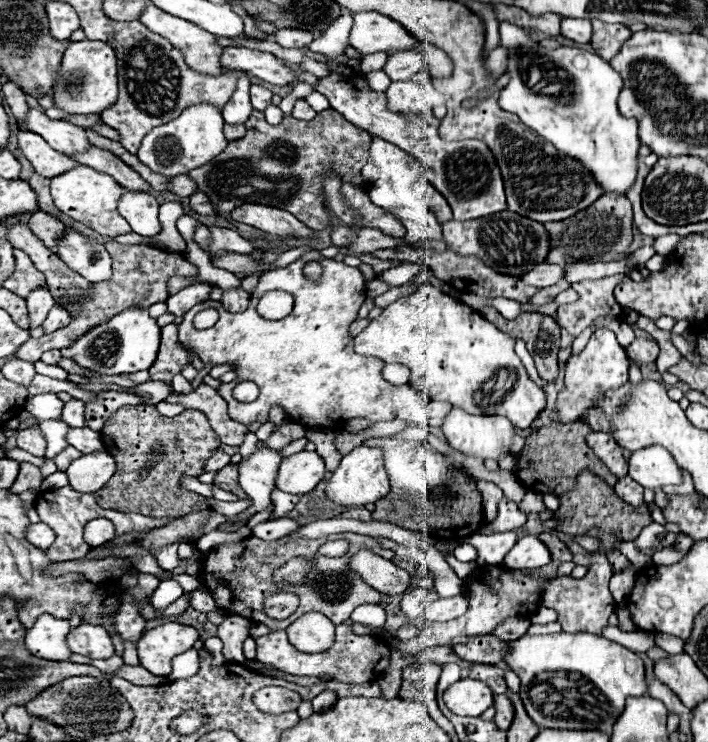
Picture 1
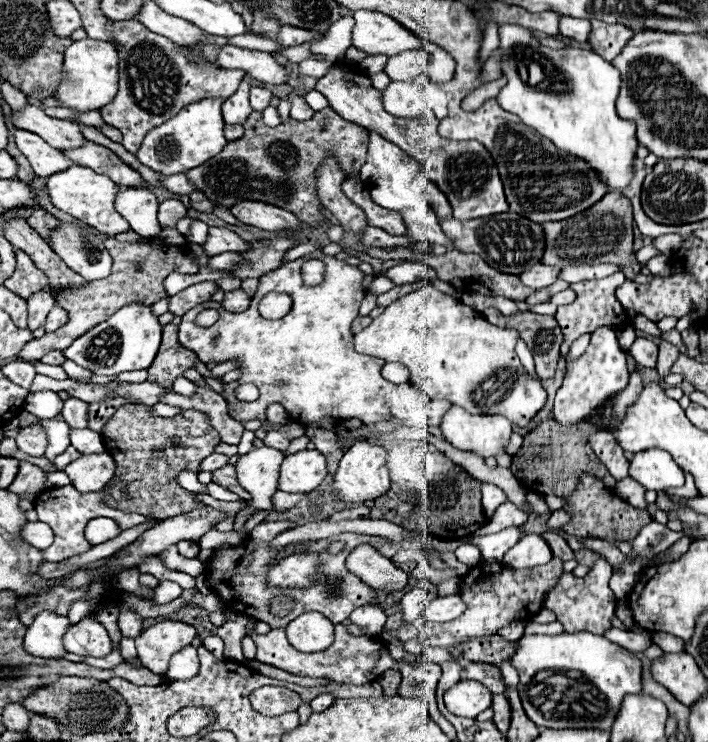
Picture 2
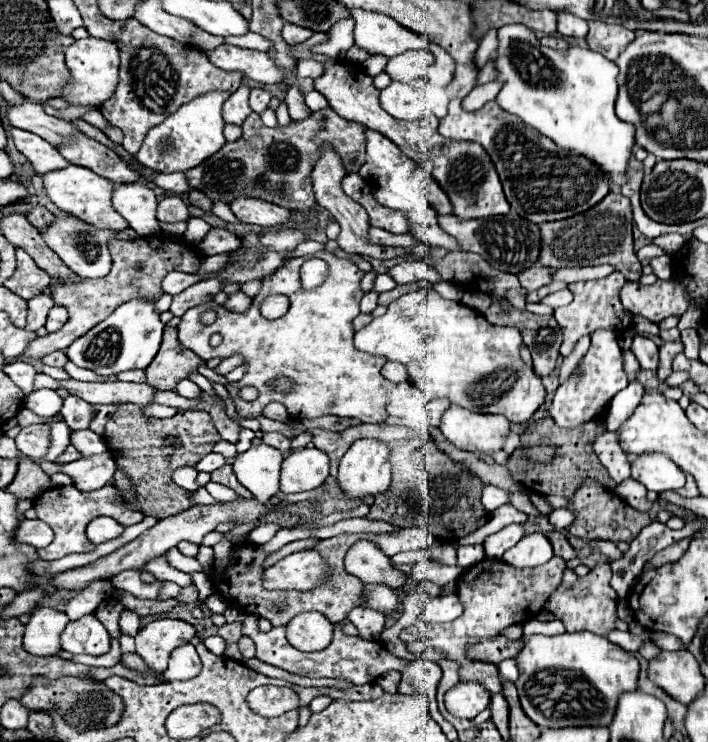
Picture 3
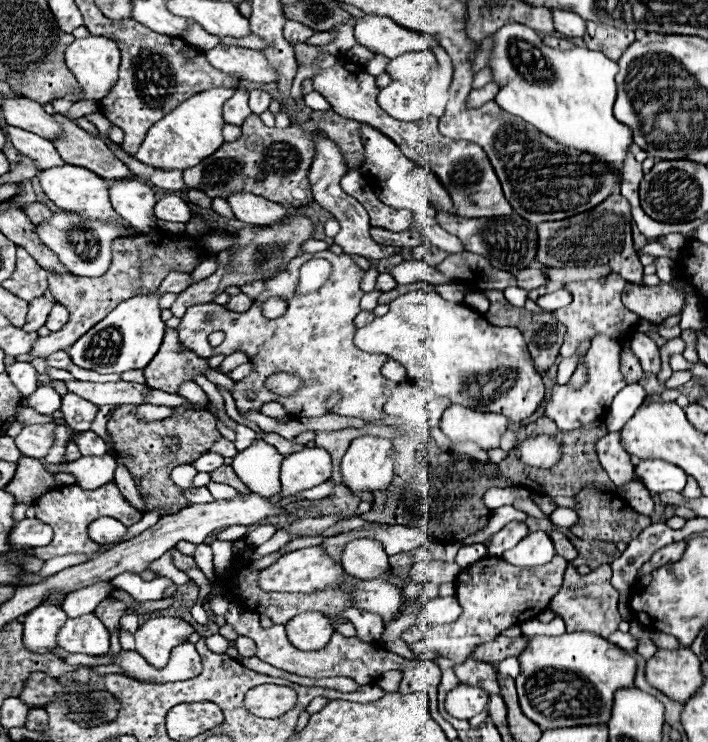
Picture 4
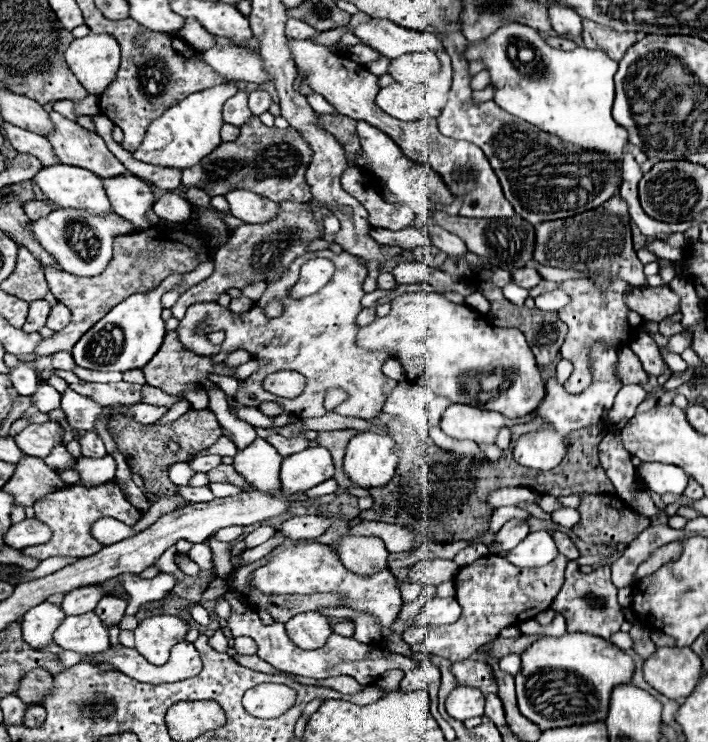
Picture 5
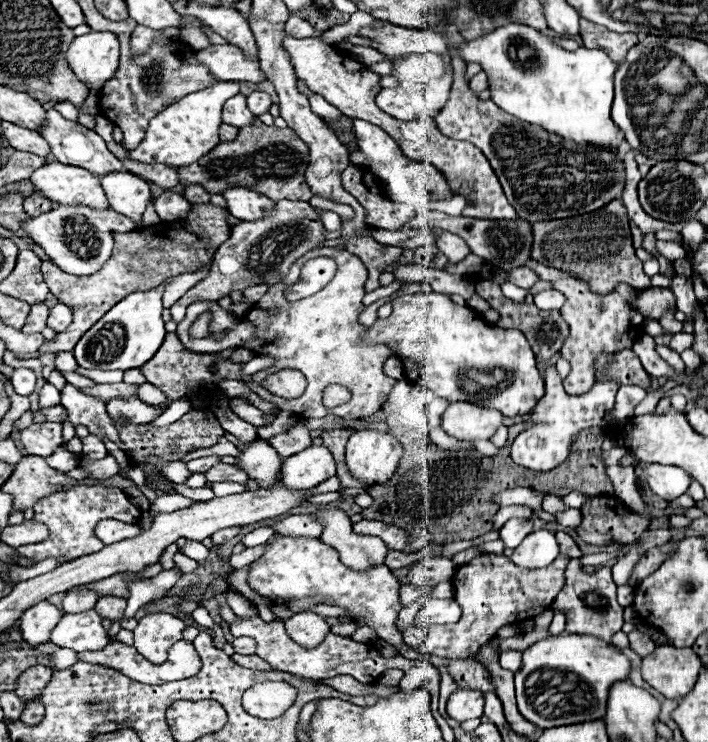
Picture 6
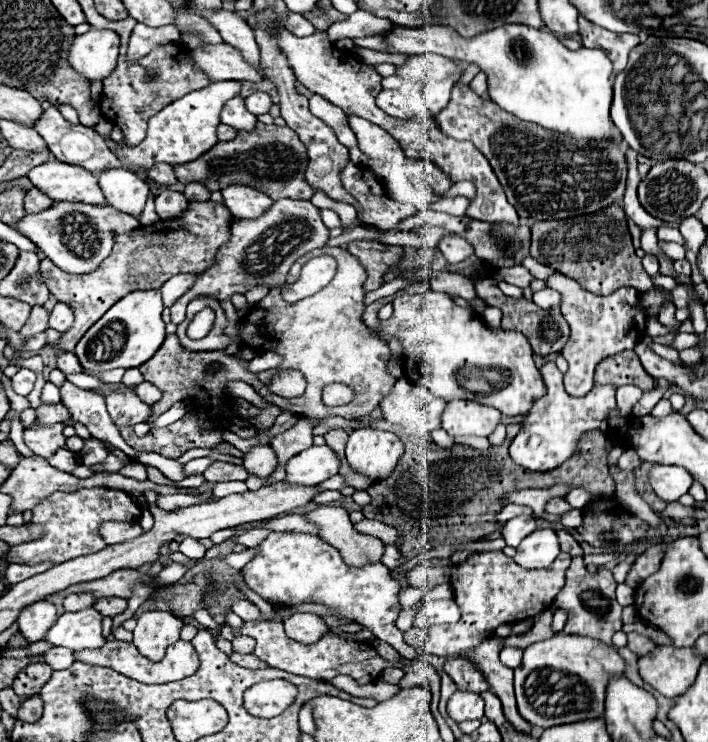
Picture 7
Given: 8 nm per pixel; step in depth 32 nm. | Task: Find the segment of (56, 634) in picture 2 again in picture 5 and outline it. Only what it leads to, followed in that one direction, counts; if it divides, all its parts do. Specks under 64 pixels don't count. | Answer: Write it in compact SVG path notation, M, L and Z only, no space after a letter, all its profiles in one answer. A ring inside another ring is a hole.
M42 602L42 604L30 608L22 616L22 622L20 622L26 644L30 644L34 650L52 644L50 636L54 634L54 628L62 622L62 616L66 616L66 614L50 602Z

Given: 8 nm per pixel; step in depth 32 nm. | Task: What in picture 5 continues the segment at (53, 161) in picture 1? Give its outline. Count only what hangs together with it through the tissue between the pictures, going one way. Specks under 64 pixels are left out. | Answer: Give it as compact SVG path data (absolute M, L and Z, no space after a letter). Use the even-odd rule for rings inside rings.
M8 122L2 124L2 130L4 130L4 136L10 140L10 144L18 150L18 152L26 152L26 154L32 154L36 158L42 160L42 166L46 164L58 164L60 160L56 158L50 142L36 134L36 132L30 132L30 130L24 130L24 128L18 128L18 126L12 126Z

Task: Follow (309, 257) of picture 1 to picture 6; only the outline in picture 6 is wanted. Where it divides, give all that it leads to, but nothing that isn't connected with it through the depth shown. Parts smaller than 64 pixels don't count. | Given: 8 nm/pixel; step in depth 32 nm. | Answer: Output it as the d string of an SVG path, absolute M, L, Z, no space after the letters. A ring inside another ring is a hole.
M316 248L312 252L308 252L306 256L298 258L292 266L290 272L286 274L282 284L276 284L274 288L268 288L268 292L260 298L258 304L254 304L254 308L250 312L246 312L246 316L238 316L238 318L230 318L226 314L224 308L218 306L218 302L214 300L198 300L192 302L188 306L186 318L178 324L178 338L184 344L186 350L190 352L222 352L226 348L248 348L252 350L256 356L274 356L278 358L276 366L266 368L262 372L254 374L254 382L250 382L250 390L254 390L260 398L274 402L280 410L290 410L296 414L304 414L304 418L324 418L328 414L346 418L346 420L354 420L354 418L364 418L364 416L372 416L376 410L380 410L380 406L384 404L384 400L388 398L390 390L394 388L396 380L388 378L384 374L384 362L392 356L388 346L382 344L364 344L362 342L362 332L366 330L360 322L358 316L364 310L362 298L364 298L364 282L368 278L368 272L364 268L364 264L350 252L346 250L338 250L338 248ZM318 256L330 256L336 260L338 264L338 272L332 278L332 282L328 286L324 286L320 292L316 292L314 296L302 298L298 302L288 302L284 298L284 288L294 284L300 278L300 268L304 262L308 262L310 258L318 258ZM274 308L276 314L270 314L268 310ZM210 310L214 314L212 324L210 324L210 336L206 338L190 338L188 336L188 328L190 324L204 312ZM230 330L224 338L216 340L214 334L218 332L226 332ZM280 370L300 370L306 380L306 392L300 398L294 400L286 400L280 398L272 392L268 392L266 388L258 386L262 380L266 380L266 376L280 372ZM328 384L342 384L352 392L352 400L338 406L338 408L326 408L322 404L322 390Z

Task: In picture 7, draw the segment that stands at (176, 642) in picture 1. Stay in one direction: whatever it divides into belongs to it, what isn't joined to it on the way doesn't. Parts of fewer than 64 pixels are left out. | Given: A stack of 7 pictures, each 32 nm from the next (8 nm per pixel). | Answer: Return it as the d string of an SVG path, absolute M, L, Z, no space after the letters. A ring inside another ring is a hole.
M162 610L142 612L132 632L134 634L132 642L148 660L162 660L166 648L180 640L182 626L184 622L170 612L162 612Z

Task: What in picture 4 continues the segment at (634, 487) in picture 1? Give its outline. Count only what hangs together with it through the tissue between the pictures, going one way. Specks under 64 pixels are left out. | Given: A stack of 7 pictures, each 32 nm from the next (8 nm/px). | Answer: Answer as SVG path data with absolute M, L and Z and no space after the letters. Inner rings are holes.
M634 480L626 486L626 494L628 494L628 504L640 512L640 514L646 514L646 516L652 516L654 514L654 502L650 498L650 492L644 488L642 482Z

